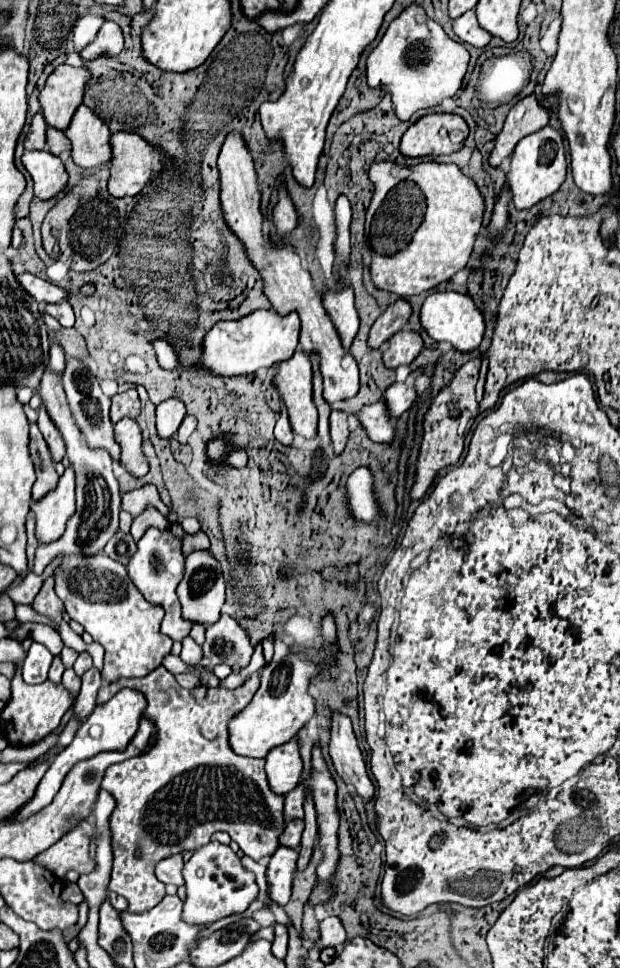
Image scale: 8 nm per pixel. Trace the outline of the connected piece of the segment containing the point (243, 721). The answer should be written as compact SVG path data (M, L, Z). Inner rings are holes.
M327 611L321 619L321 637L323 645L317 653L323 653L323 657L313 659L313 651L289 651L281 659L279 667L273 661L265 665L261 671L261 687L257 689L255 697L239 715L229 721L229 743L237 755L267 757L273 747L291 741L297 731L315 715L315 701L309 695L309 683L317 673L335 667L339 653L337 623L331 611Z

